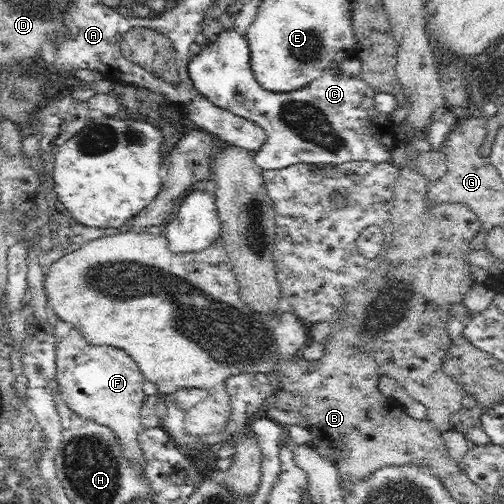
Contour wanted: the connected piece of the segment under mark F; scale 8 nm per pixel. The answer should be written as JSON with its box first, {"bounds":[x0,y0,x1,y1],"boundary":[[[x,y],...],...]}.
{"bounds":[55,330,147,470],"boundary":[[[76,330],[58,339],[55,352],[58,396],[78,416],[110,428],[122,445],[123,460],[139,470],[144,460],[138,440],[143,430],[141,408],[147,396],[142,391],[144,375],[136,362],[120,348],[93,346]]]}

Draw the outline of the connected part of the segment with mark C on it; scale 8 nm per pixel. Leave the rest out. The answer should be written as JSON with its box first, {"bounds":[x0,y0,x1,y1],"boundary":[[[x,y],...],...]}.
{"bounds":[188,23,398,170],"boundary":[[[225,23],[225,29],[217,34],[214,42],[209,42],[207,46],[202,47],[201,52],[194,56],[190,62],[188,62],[188,75],[194,83],[194,87],[198,89],[198,94],[203,94],[204,98],[208,98],[210,102],[214,103],[214,106],[226,109],[238,116],[243,116],[244,118],[250,120],[250,122],[256,123],[256,125],[261,126],[265,133],[267,134],[268,142],[262,145],[260,150],[254,152],[254,162],[258,167],[263,170],[268,169],[280,169],[292,166],[296,163],[308,163],[315,165],[324,165],[324,164],[334,164],[339,165],[342,163],[350,161],[370,161],[375,162],[376,164],[382,164],[382,162],[392,162],[392,152],[396,148],[398,141],[394,135],[394,125],[389,120],[389,113],[383,113],[378,111],[374,107],[374,96],[375,90],[369,85],[366,84],[365,80],[362,80],[361,77],[361,62],[358,57],[348,57],[342,60],[342,62],[336,62],[332,68],[326,69],[323,72],[323,75],[316,80],[313,80],[309,86],[298,89],[297,91],[287,91],[287,92],[269,92],[266,89],[263,89],[260,86],[260,83],[256,80],[256,77],[252,74],[252,69],[250,68],[250,47],[248,47],[248,39],[246,39],[246,33],[241,34],[228,23]]]}

